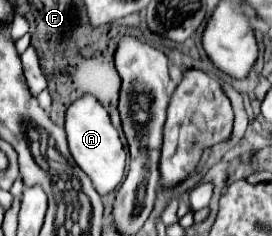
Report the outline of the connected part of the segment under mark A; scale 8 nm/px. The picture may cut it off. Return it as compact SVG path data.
M92 95L78 97L64 115L64 129L70 143L70 153L76 161L76 165L92 179L94 189L100 195L106 195L118 187L118 183L124 177L124 165L126 165L126 151L124 145L116 133L116 129L110 123L108 111L100 105L100 101Z

